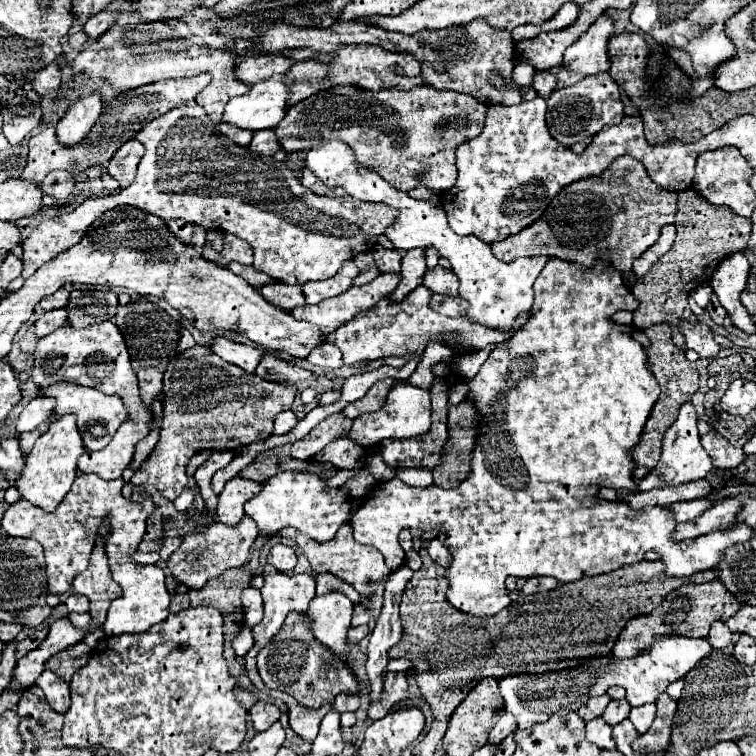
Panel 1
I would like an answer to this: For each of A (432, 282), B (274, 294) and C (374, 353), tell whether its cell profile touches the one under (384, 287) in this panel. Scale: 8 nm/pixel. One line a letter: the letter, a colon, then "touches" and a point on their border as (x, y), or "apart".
A: apart
B: touches (297, 307)
C: touches (358, 313)

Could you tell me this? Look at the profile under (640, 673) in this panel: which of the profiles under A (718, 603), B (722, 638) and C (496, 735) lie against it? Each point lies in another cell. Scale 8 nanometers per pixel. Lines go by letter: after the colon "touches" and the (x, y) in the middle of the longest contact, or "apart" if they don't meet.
A: touches (654, 641)
B: touches (709, 644)
C: touches (514, 718)

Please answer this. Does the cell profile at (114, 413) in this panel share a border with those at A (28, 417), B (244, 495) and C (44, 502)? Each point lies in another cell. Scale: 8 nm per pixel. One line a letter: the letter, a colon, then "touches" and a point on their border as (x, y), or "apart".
A: touches (54, 402)
B: apart
C: touches (75, 425)

